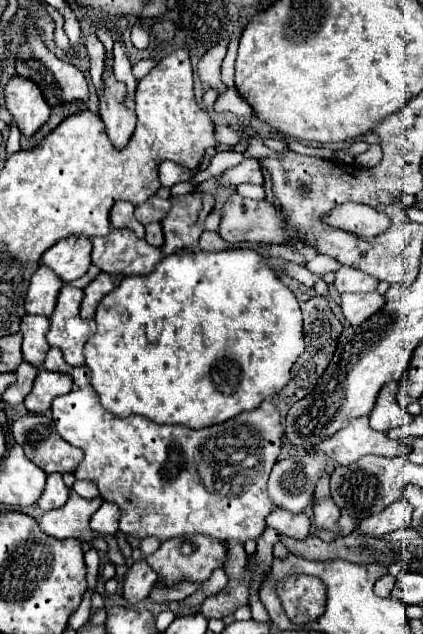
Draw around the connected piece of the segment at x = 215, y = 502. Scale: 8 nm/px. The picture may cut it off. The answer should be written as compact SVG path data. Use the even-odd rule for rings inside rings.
M85 387L85 389L79 389L79 391L71 391L63 397L57 397L53 401L53 421L55 421L55 427L57 427L57 433L71 445L83 449L85 457L83 461L79 463L79 467L75 469L75 477L77 479L87 479L87 481L93 481L99 489L99 495L109 501L109 503L115 503L121 511L121 517L119 517L119 531L127 537L135 537L139 541L143 541L145 537L155 537L159 541L165 541L165 539L173 539L173 537L191 537L191 535L207 535L207 537L213 537L213 539L219 539L221 543L233 543L233 541L239 541L239 543L247 543L249 539L257 541L263 531L265 531L265 517L269 515L271 511L271 501L267 497L267 477L277 461L277 455L279 455L279 449L281 449L281 435L283 435L283 427L281 427L281 417L279 417L279 409L271 403L271 401L263 401L257 409L253 411L247 411L247 413L241 413L221 425L213 425L213 427L207 427L207 429L199 429L199 431L191 431L183 425L157 425L141 415L131 415L131 417L125 417L125 419L119 419L111 413L107 413L101 403L99 403L99 397L97 393L93 391L93 387ZM199 467L203 467L205 471L211 471L211 473L217 473L217 485L203 485L203 477L199 473Z

